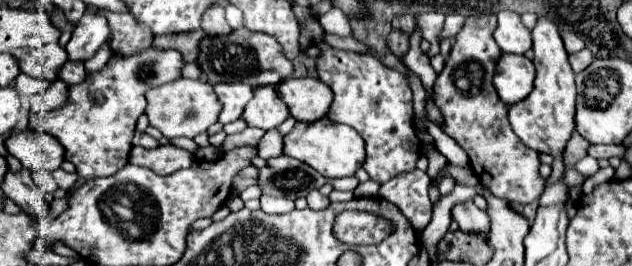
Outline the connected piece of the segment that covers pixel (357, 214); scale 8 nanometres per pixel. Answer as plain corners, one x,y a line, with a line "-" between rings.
344,210
334,220
334,236
344,244
380,244
394,232
394,224
388,218
376,216
364,210

